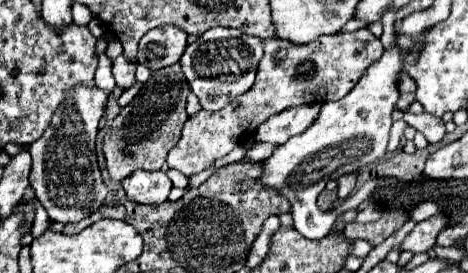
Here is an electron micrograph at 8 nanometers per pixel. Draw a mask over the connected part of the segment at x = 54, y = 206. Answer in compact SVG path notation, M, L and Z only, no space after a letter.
M85 84L73 86L63 98L61 106L55 110L43 136L27 146L33 158L29 180L51 222L79 222L103 206L107 186L101 180L95 158L95 136L99 120L105 112L105 104L107 92L89 88Z

